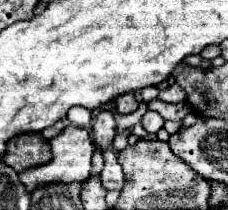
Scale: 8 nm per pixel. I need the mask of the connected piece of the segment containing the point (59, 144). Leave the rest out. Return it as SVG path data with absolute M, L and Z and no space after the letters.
M69 126L69 128L63 130L63 134L53 138L49 144L51 144L53 160L43 164L43 166L35 166L35 168L29 168L29 170L19 174L19 180L25 184L27 192L33 192L37 186L39 188L47 186L47 184L51 184L55 180L59 180L63 184L71 184L75 180L87 180L89 174L91 174L91 156L97 150L97 146L95 146L93 136L89 132L81 132L81 128Z

